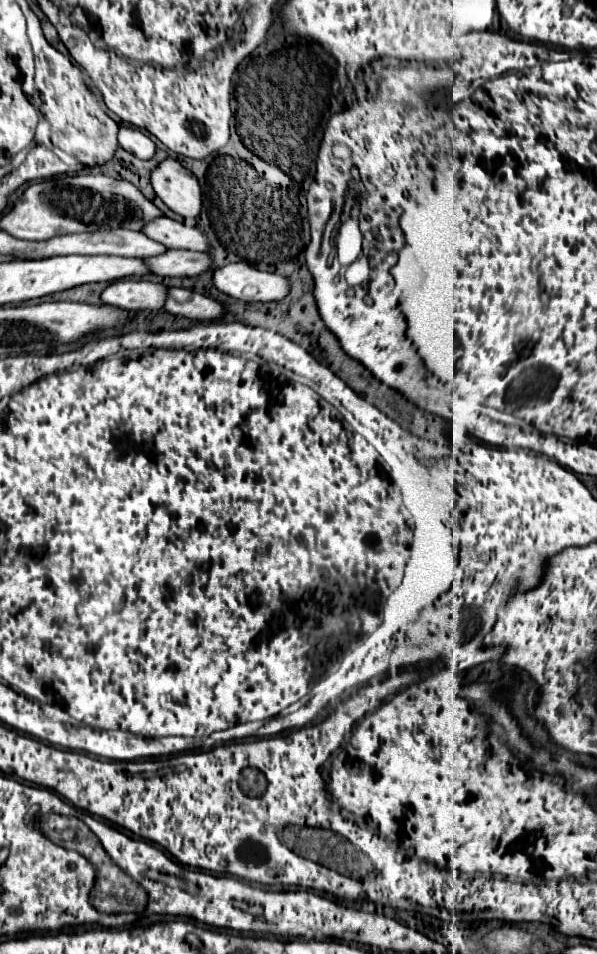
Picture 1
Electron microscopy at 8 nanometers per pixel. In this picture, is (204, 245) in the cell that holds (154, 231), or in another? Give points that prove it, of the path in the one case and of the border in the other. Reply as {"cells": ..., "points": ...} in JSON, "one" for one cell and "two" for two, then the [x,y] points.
{"cells":"one","points":[[170,231]]}

